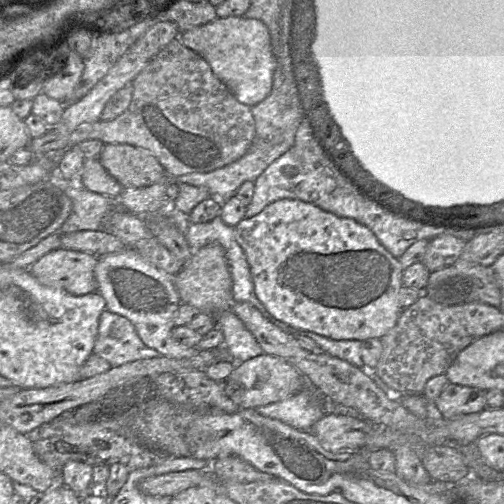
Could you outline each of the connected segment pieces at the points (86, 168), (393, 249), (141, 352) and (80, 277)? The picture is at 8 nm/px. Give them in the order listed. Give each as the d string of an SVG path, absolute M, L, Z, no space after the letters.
M98 157L85 159L80 173L82 183L87 190L118 198L123 187L102 166Z
M302 119L297 128L293 146L271 163L254 181L254 193L244 218L255 216L270 203L281 199L298 199L337 216L357 221L371 230L379 242L397 259L411 245L423 239L431 240L438 236L451 235L467 242L476 237L473 231L453 231L453 229L435 228L406 220L364 197L331 163L314 139L305 119Z
M107 309L100 315L93 353L109 362L112 368L160 356L142 342L130 320Z
M64 248L52 250L28 270L43 285L81 296L97 290L94 268L98 257Z

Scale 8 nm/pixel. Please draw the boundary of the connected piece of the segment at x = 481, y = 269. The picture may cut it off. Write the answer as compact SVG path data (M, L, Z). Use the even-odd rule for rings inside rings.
M458 261L451 266L430 272L422 294L446 306L477 302L500 308L502 303L501 288L491 266L480 266Z

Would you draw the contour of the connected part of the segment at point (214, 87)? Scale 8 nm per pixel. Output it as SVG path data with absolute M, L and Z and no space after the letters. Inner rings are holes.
M180 38L170 41L132 81L133 95L129 107L113 120L98 120L67 127L61 121L38 138L31 138L28 148L34 155L48 151L68 150L79 143L97 139L104 144L129 144L144 148L160 162L167 176L207 173L241 158L255 136L255 121L251 107L240 103L230 90L213 74L209 64L184 46Z

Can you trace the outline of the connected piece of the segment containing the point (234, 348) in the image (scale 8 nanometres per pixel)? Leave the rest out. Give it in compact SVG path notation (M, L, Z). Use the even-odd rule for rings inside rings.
M230 310L214 315L216 326L224 334L224 346L233 361L245 362L264 354L243 322Z

